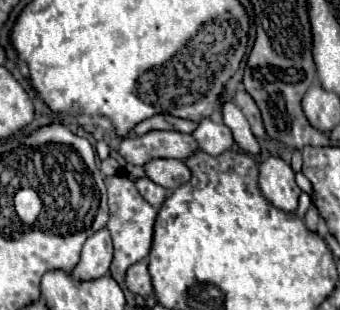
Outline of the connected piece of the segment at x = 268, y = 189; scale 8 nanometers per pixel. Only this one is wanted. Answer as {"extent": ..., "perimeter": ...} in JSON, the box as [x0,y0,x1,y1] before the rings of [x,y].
{"extent":[260,157,300,211],"perimeter":[[[268,157],[260,163],[260,191],[262,195],[282,211],[296,211],[300,187],[294,181],[294,171],[280,157]]]}

